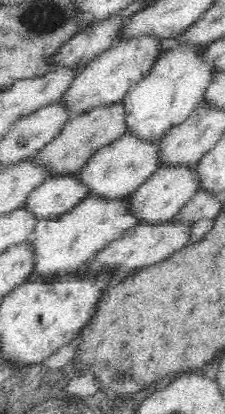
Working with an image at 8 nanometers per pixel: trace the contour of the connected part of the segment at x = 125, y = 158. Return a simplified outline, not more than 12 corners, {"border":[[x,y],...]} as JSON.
{"border":[[128,132],[74,175],[87,195],[127,197],[160,168],[156,142]]}

